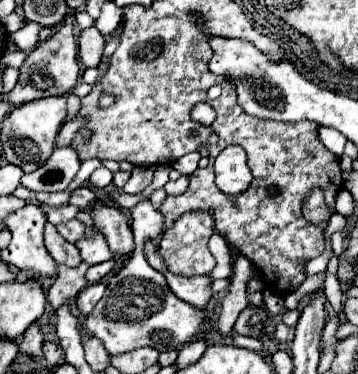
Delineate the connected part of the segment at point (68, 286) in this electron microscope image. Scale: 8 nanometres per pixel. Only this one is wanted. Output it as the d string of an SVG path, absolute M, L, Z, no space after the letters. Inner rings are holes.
M81 263L77 269L69 269L66 265L57 265L59 275L57 275L55 283L47 291L48 301L54 309L68 303L74 316L81 315L76 300L81 289L87 285L87 279L85 279L87 269L89 269L87 263Z

